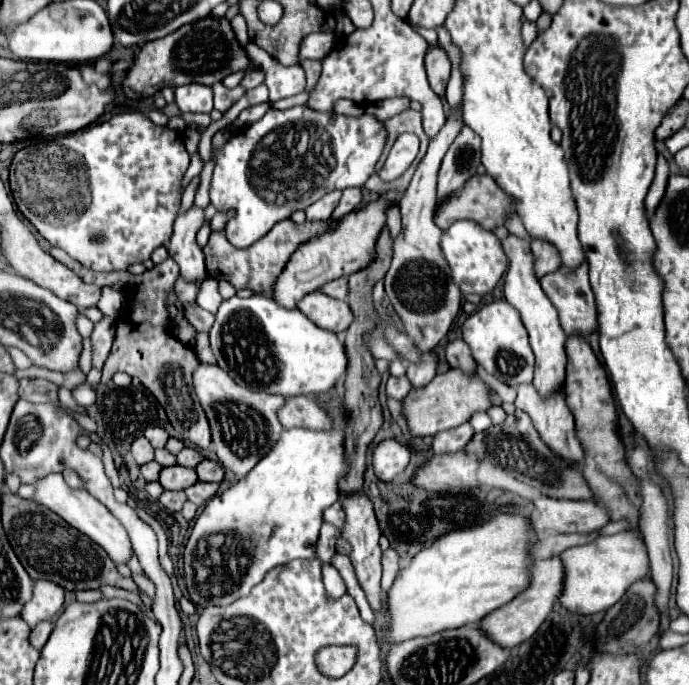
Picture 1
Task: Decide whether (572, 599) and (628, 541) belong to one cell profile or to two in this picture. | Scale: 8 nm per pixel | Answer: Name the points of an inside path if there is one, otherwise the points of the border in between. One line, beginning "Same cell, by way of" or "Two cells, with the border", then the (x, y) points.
Same cell, by way of (594, 572)

